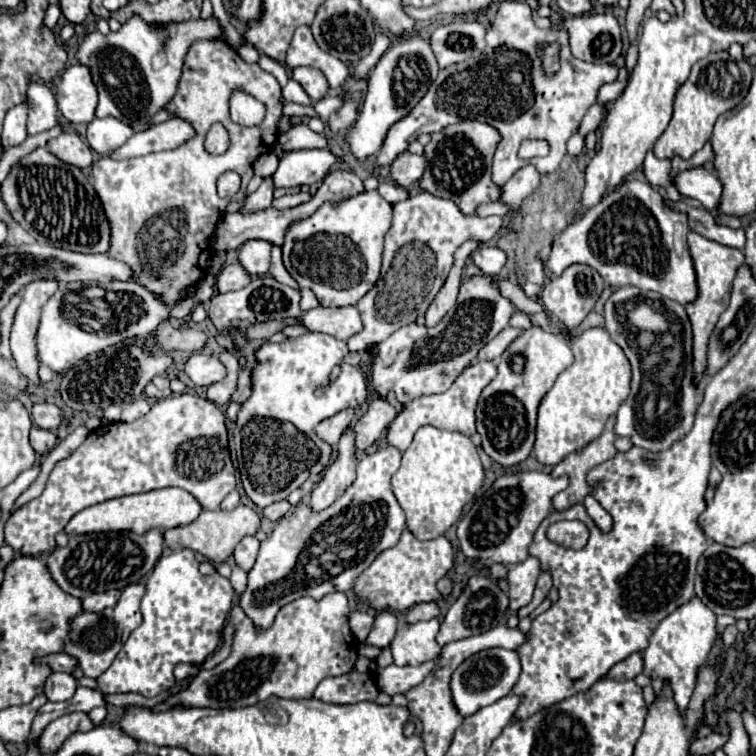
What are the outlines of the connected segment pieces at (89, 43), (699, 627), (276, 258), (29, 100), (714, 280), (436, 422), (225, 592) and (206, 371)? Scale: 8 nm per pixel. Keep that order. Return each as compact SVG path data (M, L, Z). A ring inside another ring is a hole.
M132 16L116 32L86 32L80 38L76 60L90 70L96 84L96 116L114 116L126 120L136 132L148 128L148 118L160 112L162 106L174 98L184 66L184 56L196 40L224 40L222 26L216 16L162 26L150 26L140 16Z
M694 596L688 604L676 608L676 612L668 614L652 632L650 644L644 650L644 674L650 678L664 678L670 680L674 690L674 700L680 710L684 710L690 702L698 668L706 662L708 652L716 640L716 616L714 612Z
M274 246L274 248L272 248L270 274L272 274L272 276L278 280L278 282L282 282L282 284L292 286L292 288L298 288L298 284L294 282L294 278L288 274L288 270L286 270L286 268L284 268L284 264L282 264L282 250L280 250L278 246Z
M32 80L26 92L26 106L28 106L28 134L38 134L56 126L58 110L50 84L40 84Z
M688 232L688 244L690 244L690 254L694 258L696 274L698 274L698 298L686 306L686 312L692 322L692 332L694 332L694 370L696 370L696 380L704 376L706 370L706 344L708 338L714 330L714 324L718 322L720 314L728 308L730 304L730 290L732 290L732 280L738 272L738 268L744 264L744 254L738 248L728 248L722 244L716 244L714 240L708 240L700 236L698 232Z
M482 362L482 364L474 364L472 368L464 370L462 376L458 376L454 380L454 384L442 392L442 394L434 394L434 396L422 396L412 400L410 404L406 404L402 408L402 412L394 418L394 422L388 428L388 436L386 442L390 446L396 446L400 452L404 452L410 442L414 432L424 426L424 424L432 424L436 428L444 428L444 430L456 430L462 432L466 436L472 436L476 432L476 424L474 424L474 410L476 410L476 402L478 396L482 392L482 388L496 376L496 364L494 362Z
M192 550L162 556L146 580L146 594L140 606L144 622L130 634L112 666L98 678L98 690L104 694L136 692L154 698L172 688L176 684L174 668L178 664L200 666L218 648L232 598L230 580L218 572L212 576L202 574L200 560Z
M202 352L188 358L188 362L184 364L184 372L196 386L210 386L226 376L226 368L222 366L222 362L216 356Z

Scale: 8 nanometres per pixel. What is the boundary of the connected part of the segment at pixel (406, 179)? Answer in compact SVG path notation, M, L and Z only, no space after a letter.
M404 152L392 162L390 178L396 184L400 184L402 188L410 188L412 184L416 184L420 180L420 176L424 174L424 168L426 168L426 156L416 156L416 154Z

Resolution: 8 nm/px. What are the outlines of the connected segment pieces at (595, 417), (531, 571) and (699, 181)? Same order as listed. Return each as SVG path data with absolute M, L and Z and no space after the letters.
M604 328L584 330L572 342L572 352L572 366L558 376L538 406L534 456L540 464L548 466L556 466L570 452L576 452L598 438L608 416L616 414L618 406L630 394L630 362Z
M528 556L524 562L510 566L508 582L510 582L510 610L518 612L522 606L526 606L532 600L532 592L536 586L536 580L540 576L540 560L534 556Z
M690 168L676 176L676 188L680 194L696 198L704 208L716 210L722 196L720 180L704 168Z

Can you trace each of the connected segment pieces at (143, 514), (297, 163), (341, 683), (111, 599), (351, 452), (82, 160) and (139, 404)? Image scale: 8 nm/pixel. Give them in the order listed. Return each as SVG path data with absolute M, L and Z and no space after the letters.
M162 488L162 490L152 490L144 494L132 494L132 496L122 496L114 500L106 500L94 506L88 506L80 510L72 520L66 524L64 532L68 536L78 536L78 534L92 534L92 532L120 532L120 530L130 530L136 534L144 534L150 528L176 528L190 524L192 520L198 518L202 512L202 506L196 502L196 498L182 488Z
M328 148L286 152L280 158L280 166L272 178L278 188L304 186L304 184L312 186L322 182L322 178L334 168L336 162L338 158Z
M356 670L336 678L324 678L314 692L314 698L332 704L356 704L362 700L376 700L376 696L378 688L374 676Z
M108 590L108 592L102 592L102 594L92 594L92 596L86 596L82 600L82 608L86 612L102 612L108 606L116 606L118 598L120 598L118 590Z
M346 428L338 442L338 456L328 468L324 470L322 480L312 490L310 506L312 510L324 510L328 508L336 498L344 494L344 490L354 482L356 478L356 446L354 446L354 432L352 428Z
M62 132L58 138L48 140L46 148L56 158L60 158L62 162L74 164L78 168L88 168L92 164L92 152L90 152L90 148L74 132Z
M138 398L138 400L134 400L132 404L128 404L128 406L122 410L122 420L124 420L124 422L134 422L134 420L138 420L140 416L144 416L148 410L150 410L150 402L148 402L146 398Z

